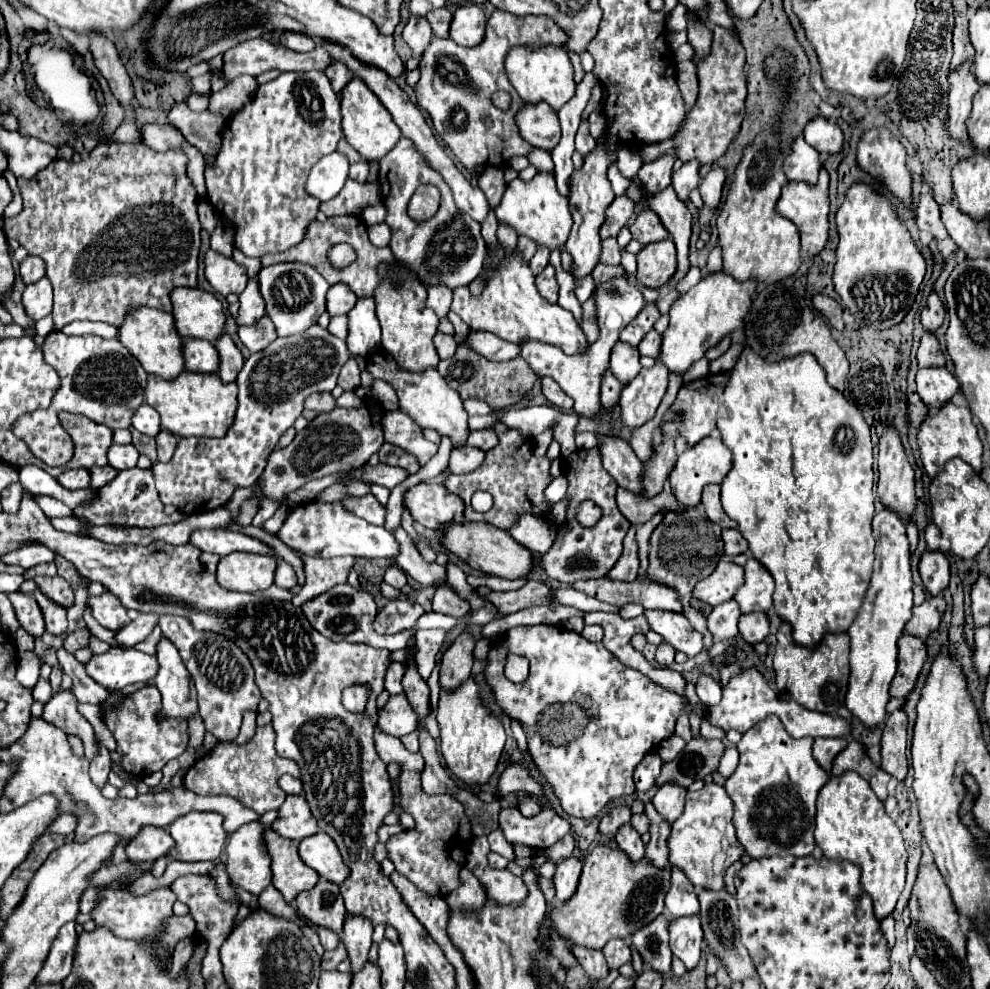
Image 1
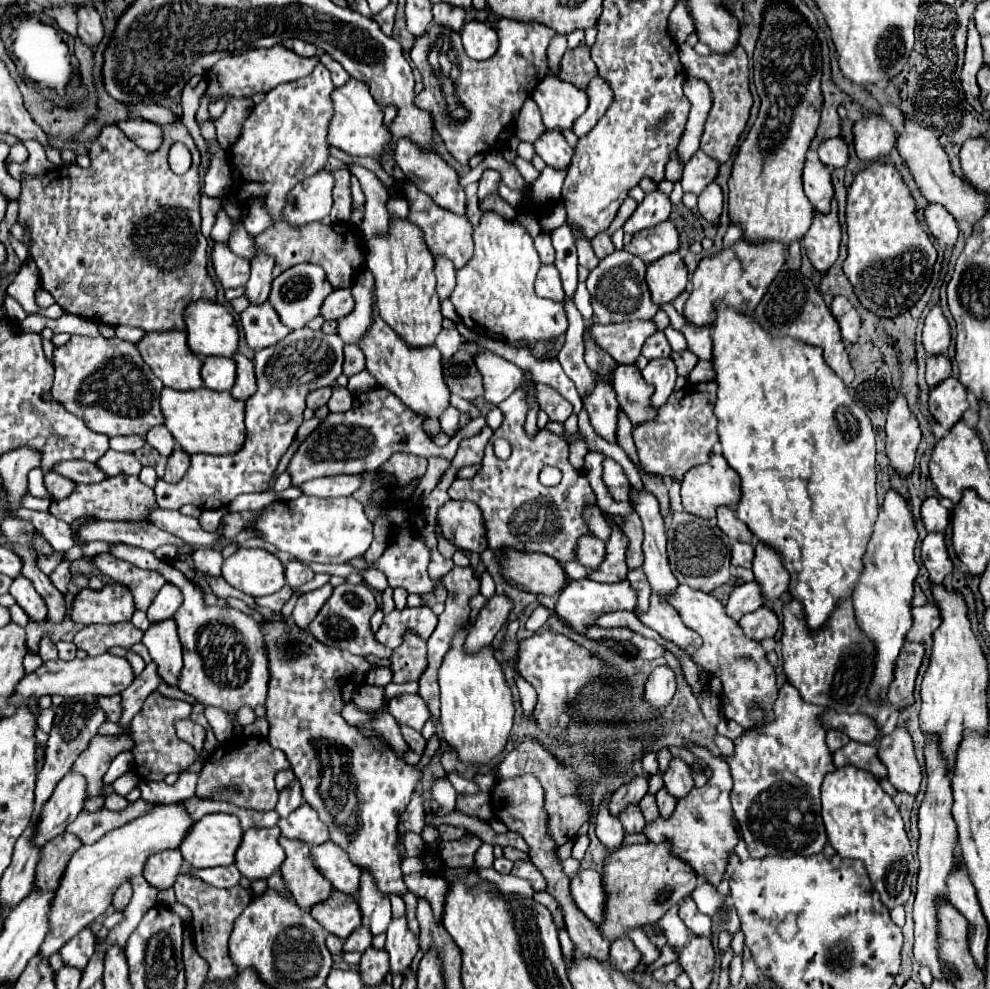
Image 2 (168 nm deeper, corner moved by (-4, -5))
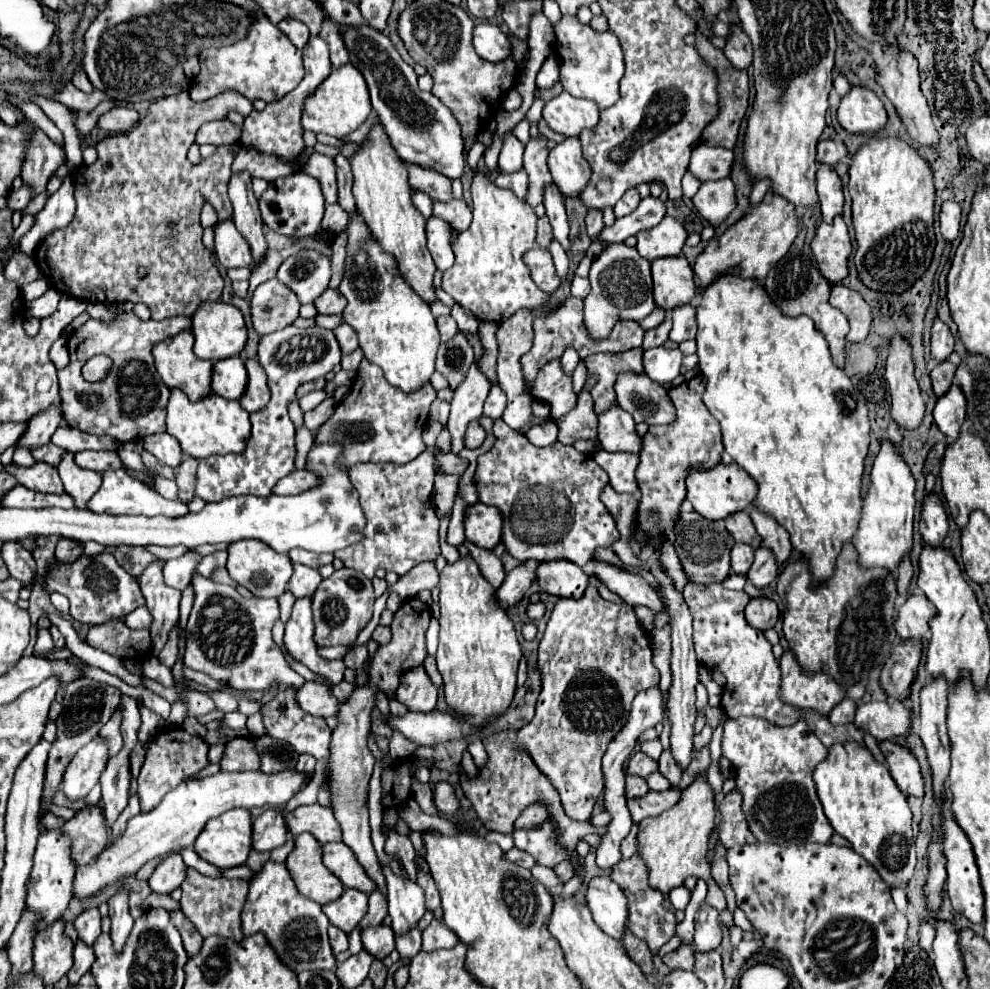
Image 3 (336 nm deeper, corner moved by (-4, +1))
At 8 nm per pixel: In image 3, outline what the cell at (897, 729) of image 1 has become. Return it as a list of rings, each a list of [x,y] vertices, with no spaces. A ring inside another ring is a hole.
[[[880,741],[880,751],[886,757],[886,765],[890,769],[892,779],[904,795],[922,797],[924,795],[924,779],[920,773],[920,765],[912,751],[896,741]]]

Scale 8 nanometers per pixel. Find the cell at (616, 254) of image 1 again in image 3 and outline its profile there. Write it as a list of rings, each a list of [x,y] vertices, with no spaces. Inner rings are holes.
[[[590,209],[588,215],[586,215],[586,231],[588,231],[588,237],[592,241],[598,239],[598,233],[602,233],[604,229],[604,223],[602,223],[602,211],[596,211],[596,209]]]

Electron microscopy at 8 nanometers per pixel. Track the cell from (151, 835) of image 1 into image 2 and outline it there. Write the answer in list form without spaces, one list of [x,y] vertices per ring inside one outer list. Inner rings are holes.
[[[162,851],[158,855],[150,857],[150,863],[146,863],[144,879],[158,891],[170,889],[176,881],[176,877],[182,873],[182,855],[180,851]]]

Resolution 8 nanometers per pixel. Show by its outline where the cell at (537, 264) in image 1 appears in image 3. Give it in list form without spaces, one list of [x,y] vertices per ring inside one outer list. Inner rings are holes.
[[[544,215],[542,219],[538,219],[538,237],[536,237],[536,243],[538,243],[540,249],[548,249],[550,241],[552,241],[552,227],[548,223],[548,217]]]

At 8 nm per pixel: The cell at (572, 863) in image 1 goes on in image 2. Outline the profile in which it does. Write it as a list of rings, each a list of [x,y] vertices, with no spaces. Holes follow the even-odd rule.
[[[586,869],[578,871],[572,877],[572,897],[582,913],[594,923],[604,921],[604,905],[606,905],[606,891],[602,883],[602,875],[598,871]]]

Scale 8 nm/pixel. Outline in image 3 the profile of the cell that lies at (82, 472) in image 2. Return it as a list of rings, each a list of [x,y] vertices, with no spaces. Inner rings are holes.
[[[48,443],[48,445],[44,445],[44,447],[38,447],[38,449],[32,451],[32,455],[34,455],[36,461],[44,461],[44,463],[50,463],[50,465],[54,465],[54,467],[60,465],[64,453],[66,453],[64,449],[56,447],[56,445],[52,445],[52,443]]]

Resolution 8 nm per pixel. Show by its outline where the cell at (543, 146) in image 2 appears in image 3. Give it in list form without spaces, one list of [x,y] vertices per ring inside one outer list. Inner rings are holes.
[[[576,137],[564,139],[548,155],[548,167],[556,181],[556,187],[566,197],[578,197],[590,177],[590,165],[582,157],[580,141]]]

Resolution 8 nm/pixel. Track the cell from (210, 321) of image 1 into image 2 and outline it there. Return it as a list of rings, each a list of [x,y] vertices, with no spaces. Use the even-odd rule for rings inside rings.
[[[216,301],[190,303],[186,309],[188,347],[200,359],[232,357],[238,351],[238,327],[230,311]]]

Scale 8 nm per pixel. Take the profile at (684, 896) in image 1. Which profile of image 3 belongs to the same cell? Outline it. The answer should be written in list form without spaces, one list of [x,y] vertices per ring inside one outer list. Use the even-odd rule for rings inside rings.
[[[702,903],[696,913],[694,925],[696,925],[696,935],[692,945],[696,951],[712,951],[720,945],[722,931],[718,921],[718,911],[714,907],[710,907],[708,903]]]

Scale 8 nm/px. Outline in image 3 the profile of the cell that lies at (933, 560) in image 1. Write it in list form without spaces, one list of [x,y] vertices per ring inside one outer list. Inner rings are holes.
[[[936,495],[924,497],[922,517],[920,517],[920,533],[926,545],[942,547],[944,537],[948,533],[948,515]]]

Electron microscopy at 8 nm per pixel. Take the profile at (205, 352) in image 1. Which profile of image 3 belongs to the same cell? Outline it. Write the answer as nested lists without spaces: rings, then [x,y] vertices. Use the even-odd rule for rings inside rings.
[[[230,357],[226,361],[214,363],[212,391],[226,399],[240,399],[246,389],[246,367],[242,357]]]

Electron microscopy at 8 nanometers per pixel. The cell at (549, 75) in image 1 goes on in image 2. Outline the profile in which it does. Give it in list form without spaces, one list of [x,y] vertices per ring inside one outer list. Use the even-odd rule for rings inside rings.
[[[544,77],[532,91],[538,103],[542,123],[546,129],[572,129],[574,121],[586,111],[588,99],[582,89],[560,81],[558,77]]]

